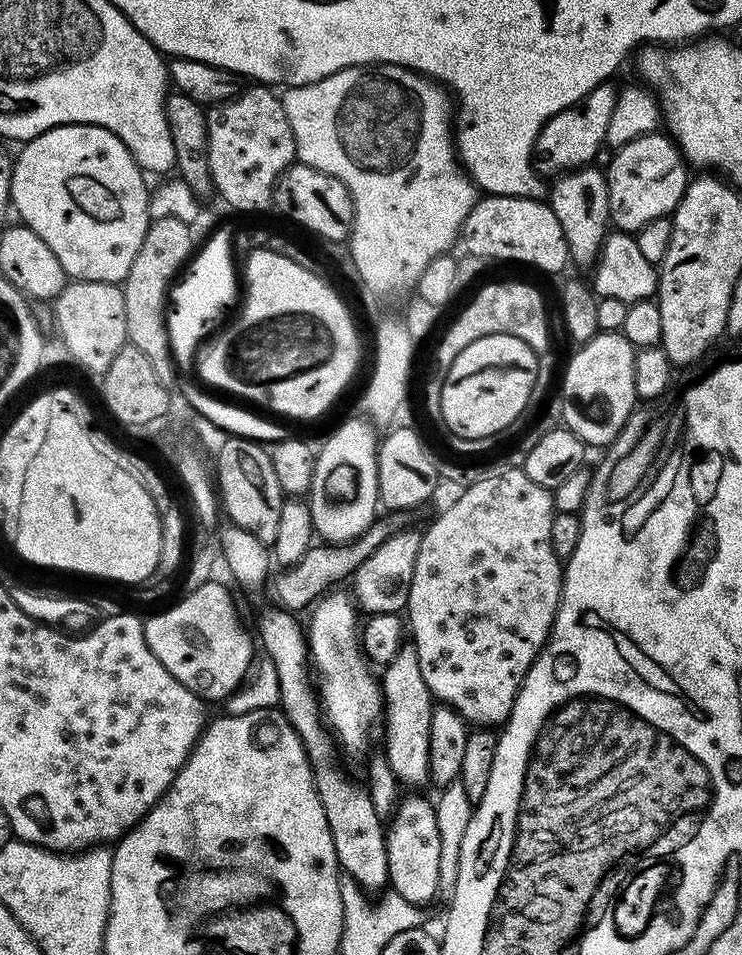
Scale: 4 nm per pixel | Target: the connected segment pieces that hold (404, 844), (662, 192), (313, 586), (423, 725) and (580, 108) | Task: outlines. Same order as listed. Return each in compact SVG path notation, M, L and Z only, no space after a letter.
M408 794L396 805L395 812L391 816L390 823L386 828L386 854L389 858L388 884L391 891L396 892L406 902L427 906L440 892L440 871L438 862L442 858L442 838L438 834L438 822L436 821L436 810L431 799L420 796L424 794Z
M667 135L639 136L634 142L615 149L616 157L606 168L611 223L619 231L635 234L654 218L671 217L682 194L688 189L690 168L675 141Z
M374 522L365 532L357 536L355 540L347 544L330 544L325 543L324 548L313 546L309 548L307 554L293 564L291 568L283 569L279 574L280 577L273 579L270 589L276 595L275 603L279 607L293 614L299 613L299 608L307 609L309 606L315 605L321 596L325 595L339 580L347 581L352 573L356 571L362 562L366 562L366 558L370 558L370 554L374 554L374 550L378 550L378 546L387 540L390 535L390 528L381 522Z
M411 642L401 643L398 654L394 654L394 662L383 665L380 689L382 691L382 728L384 724L383 755L387 757L390 770L396 775L401 785L409 784L409 789L420 790L430 777L430 718L434 707L432 691L426 686L426 678L422 678L422 666L418 666L416 646Z
M612 82L598 85L574 106L554 114L554 118L544 123L536 139L536 145L532 147L532 162L537 172L552 178L574 168L591 165L595 161L592 159L599 154L600 143L603 145L608 138L610 118L614 114L618 95L617 85L614 85Z

